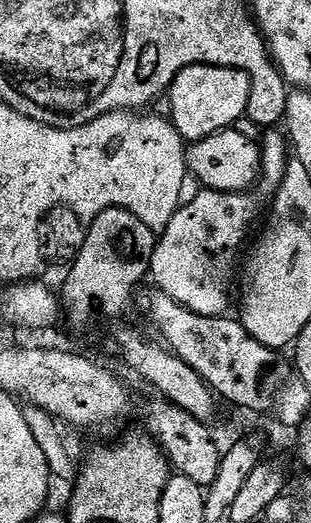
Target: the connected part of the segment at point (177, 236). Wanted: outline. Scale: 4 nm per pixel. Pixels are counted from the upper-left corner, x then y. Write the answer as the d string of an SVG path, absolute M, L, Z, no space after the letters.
M202 190L194 202L185 204L176 213L174 218L159 233L156 249L152 255L150 269L151 279L156 279L155 287L164 292L174 302L183 308L194 310L194 314L203 316L223 316L228 308L228 287L232 284L232 267L236 264L236 255L256 220L256 211L260 204L252 197L251 191L246 192L209 192Z

